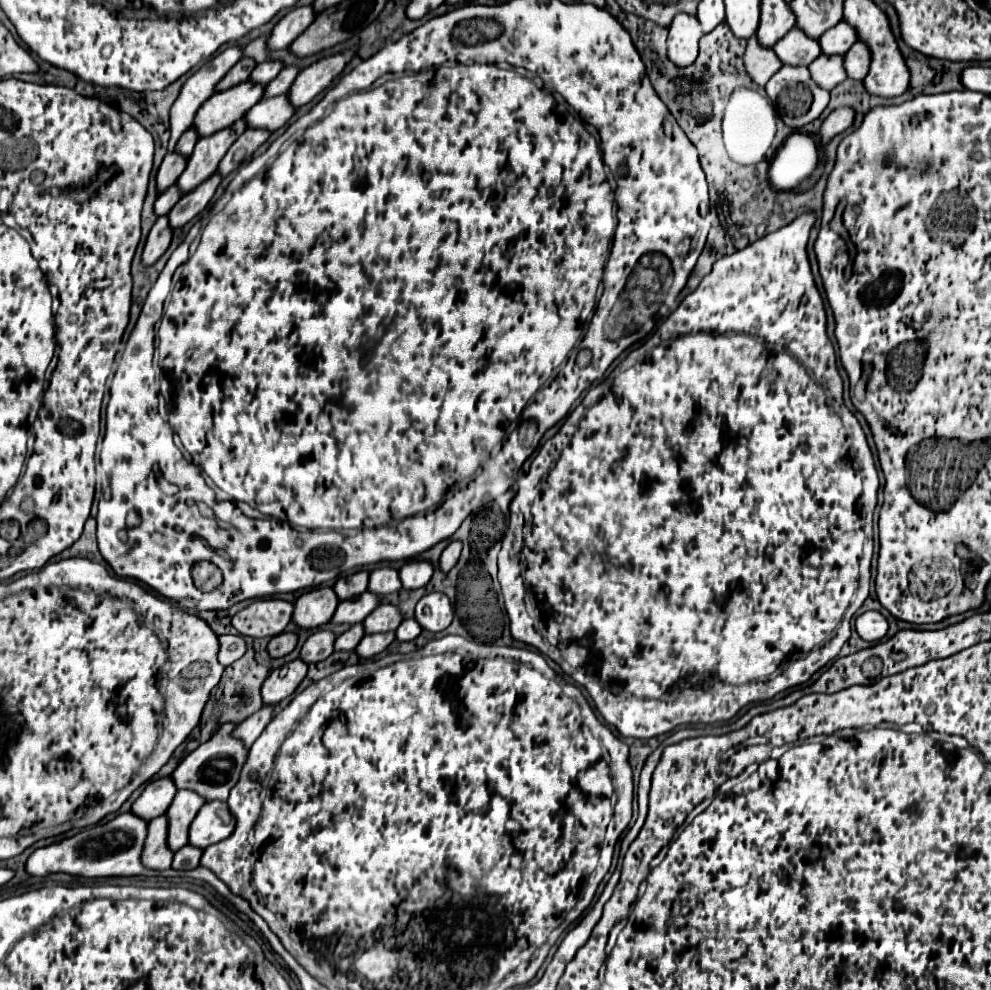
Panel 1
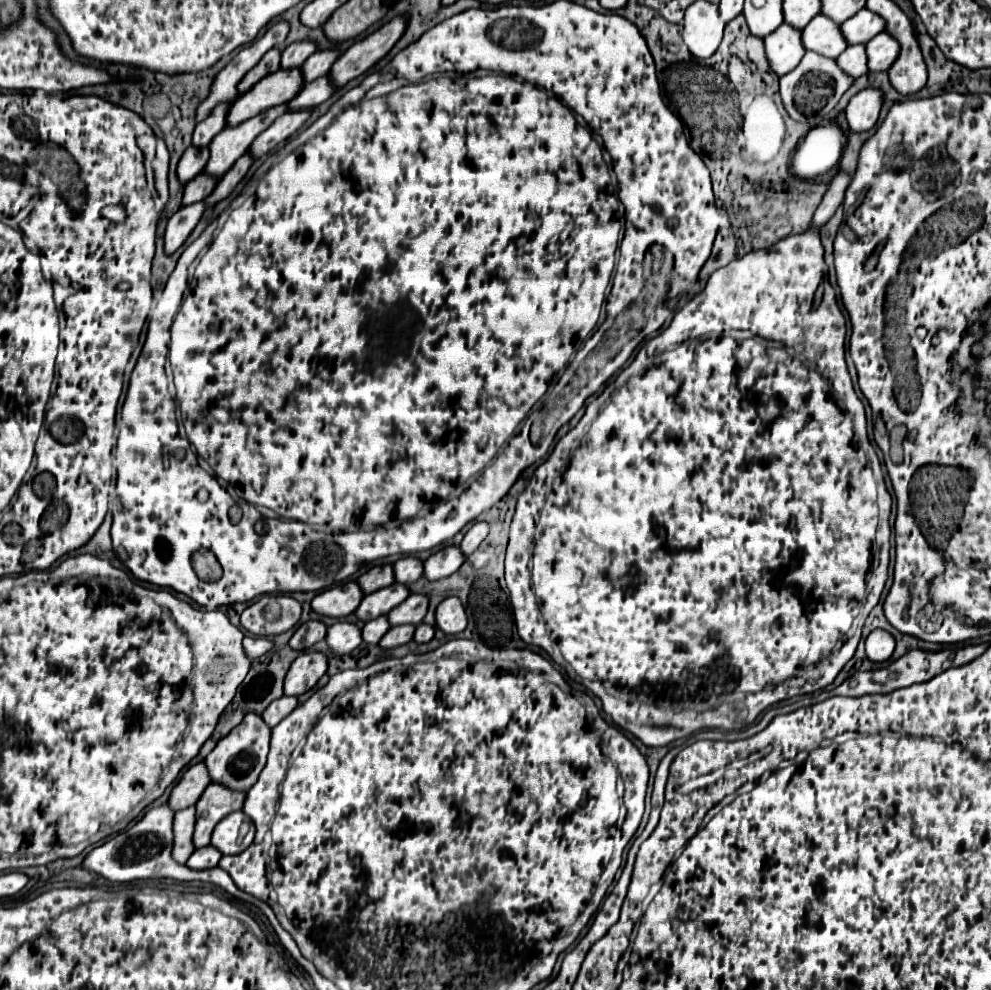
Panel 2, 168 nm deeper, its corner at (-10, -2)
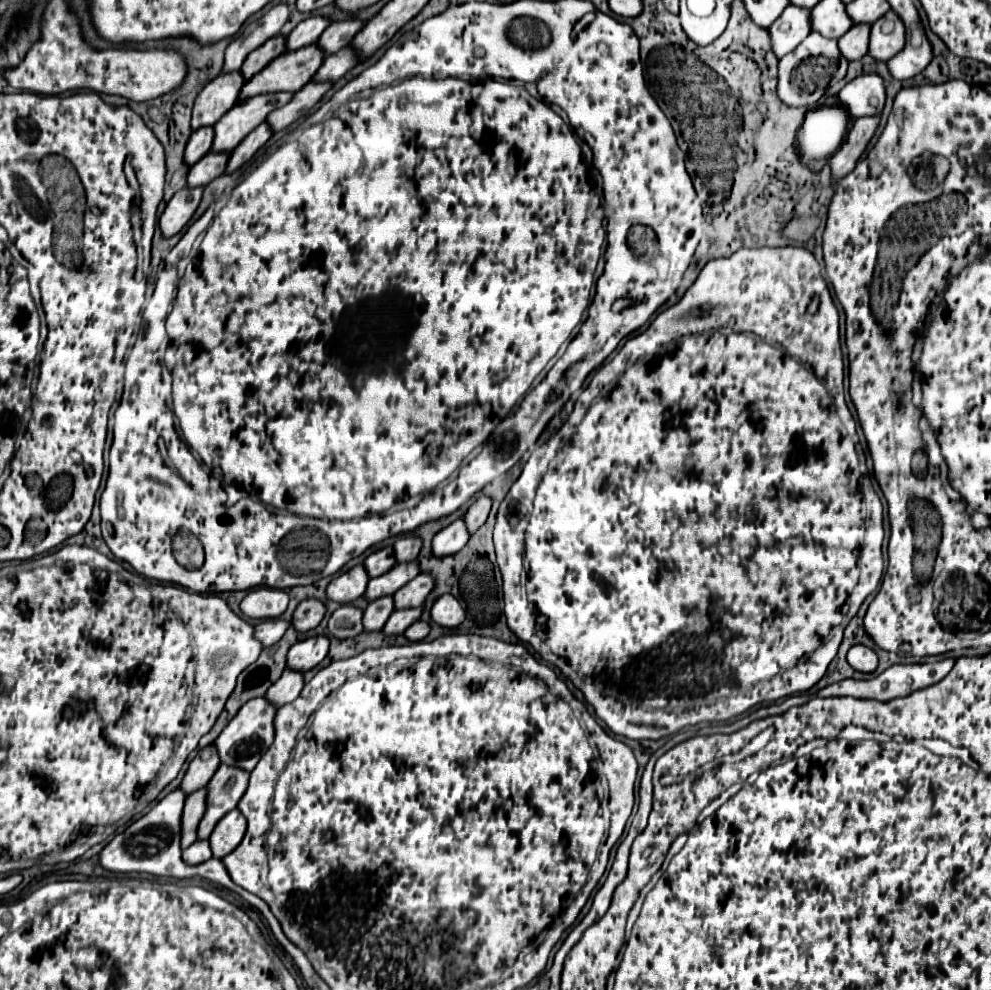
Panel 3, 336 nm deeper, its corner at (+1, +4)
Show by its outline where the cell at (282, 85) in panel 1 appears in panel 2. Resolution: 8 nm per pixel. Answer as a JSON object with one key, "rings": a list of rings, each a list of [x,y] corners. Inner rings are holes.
{"rings":[[[320,50],[316,54],[312,54],[308,58],[308,62],[304,62],[302,70],[304,70],[304,80],[316,80],[320,76],[326,76],[332,68],[332,64],[338,60],[340,50]]]}

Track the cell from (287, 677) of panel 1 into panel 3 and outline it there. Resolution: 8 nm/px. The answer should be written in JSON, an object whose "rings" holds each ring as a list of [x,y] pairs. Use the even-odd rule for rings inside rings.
{"rings":[[[313,636],[309,640],[301,640],[289,648],[285,668],[293,668],[297,672],[307,672],[315,668],[329,652],[329,640],[325,636]]]}

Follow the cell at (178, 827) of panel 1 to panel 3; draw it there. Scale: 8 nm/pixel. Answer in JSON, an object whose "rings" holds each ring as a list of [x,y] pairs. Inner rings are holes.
{"rings":[[[225,764],[217,768],[213,780],[209,780],[209,784],[205,786],[209,796],[207,796],[205,816],[201,818],[201,824],[197,828],[197,838],[207,840],[217,820],[221,820],[229,810],[237,808],[239,798],[247,790],[247,782],[249,782],[249,772],[245,770],[231,768]]]}

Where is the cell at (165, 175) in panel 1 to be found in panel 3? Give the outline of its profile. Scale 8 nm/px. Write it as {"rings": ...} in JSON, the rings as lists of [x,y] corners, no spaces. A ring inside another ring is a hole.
{"rings":[[[199,128],[191,134],[187,146],[185,146],[185,164],[193,166],[195,162],[199,162],[199,158],[203,158],[213,142],[213,128]]]}

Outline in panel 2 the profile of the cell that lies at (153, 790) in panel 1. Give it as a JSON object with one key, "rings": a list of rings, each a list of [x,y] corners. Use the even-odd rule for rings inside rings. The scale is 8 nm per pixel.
{"rings":[[[198,762],[194,766],[190,766],[182,780],[174,786],[172,796],[168,800],[168,806],[172,806],[174,810],[184,810],[188,806],[194,806],[200,800],[200,794],[208,788],[210,784],[210,774],[206,770],[204,762]]]}

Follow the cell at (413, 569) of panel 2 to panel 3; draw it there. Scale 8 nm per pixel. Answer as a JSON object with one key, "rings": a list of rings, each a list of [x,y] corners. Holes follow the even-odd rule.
{"rings":[[[405,536],[405,538],[399,538],[393,548],[395,548],[397,562],[413,562],[421,550],[421,540]]]}

